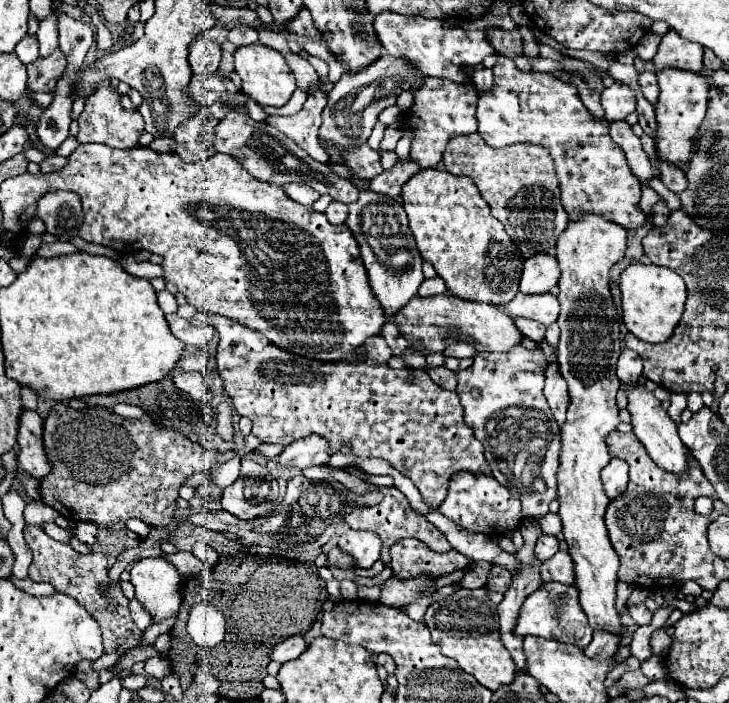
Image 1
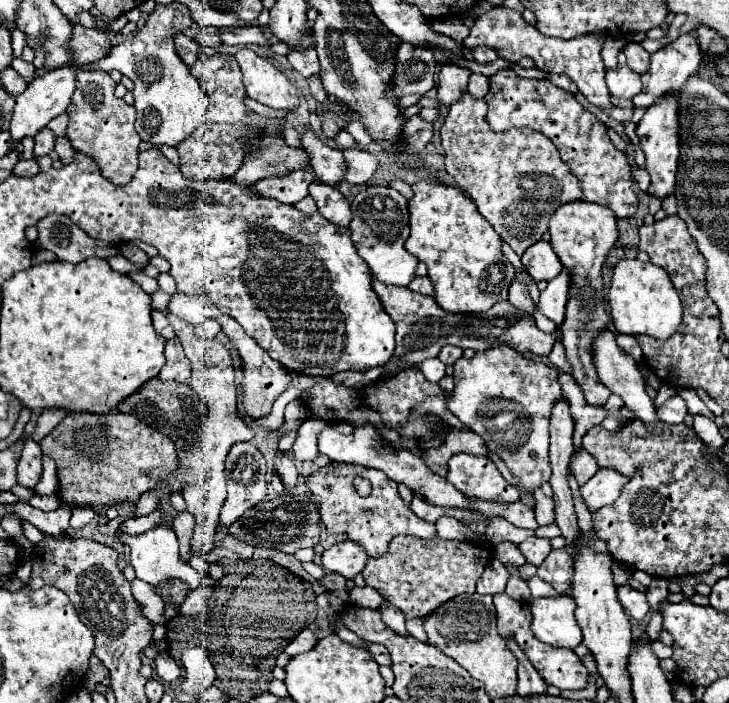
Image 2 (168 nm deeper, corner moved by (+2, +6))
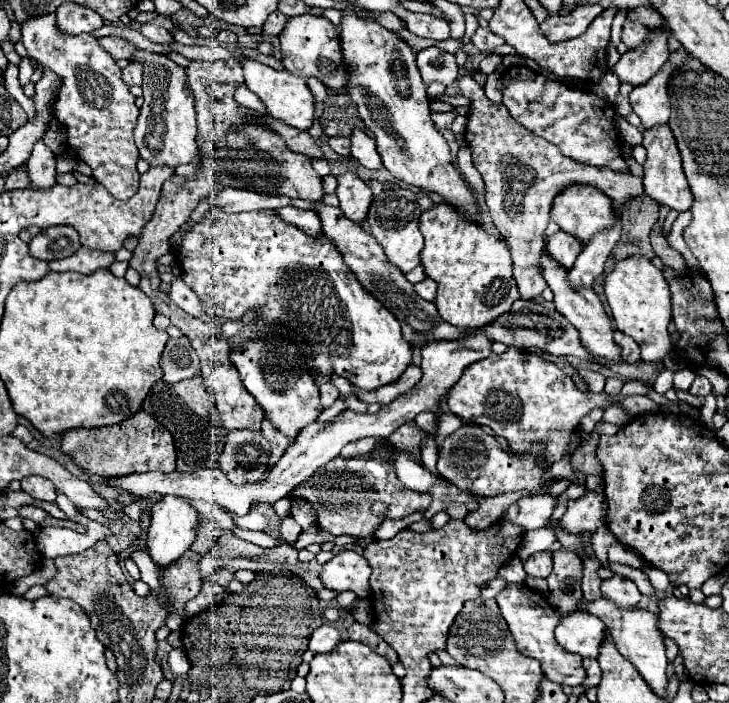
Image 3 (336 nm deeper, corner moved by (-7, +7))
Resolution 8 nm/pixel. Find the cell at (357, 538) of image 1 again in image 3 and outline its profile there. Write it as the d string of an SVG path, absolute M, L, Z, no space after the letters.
M341 550L323 564L321 580L329 590L353 590L359 598L369 598L369 562L357 550Z

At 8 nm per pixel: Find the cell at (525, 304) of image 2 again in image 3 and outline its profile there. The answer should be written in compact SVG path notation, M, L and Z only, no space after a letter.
M469 74L461 76L457 86L459 92L471 100L463 136L471 148L473 164L485 180L485 202L497 230L503 234L511 250L513 278L519 286L521 300L535 300L547 288L545 278L541 278L539 256L545 248L545 228L551 220L551 206L555 196L559 196L569 186L585 184L605 192L615 206L623 206L631 198L643 194L643 182L631 174L617 174L609 168L585 166L563 156L555 144L513 122L507 108L501 102L491 102L485 96L485 90Z

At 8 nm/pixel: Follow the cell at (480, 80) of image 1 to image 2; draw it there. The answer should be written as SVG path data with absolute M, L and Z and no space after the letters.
M478 45L478 47L472 47L472 57L474 57L478 63L488 63L488 61L496 59L496 57L498 57L498 53L496 53L492 47Z

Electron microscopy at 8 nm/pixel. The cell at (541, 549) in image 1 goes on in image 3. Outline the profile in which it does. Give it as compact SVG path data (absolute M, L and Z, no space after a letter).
M543 550L543 552L535 552L533 556L529 556L529 560L523 562L525 564L525 572L529 576L537 576L537 578L547 578L551 574L553 568L553 552Z

